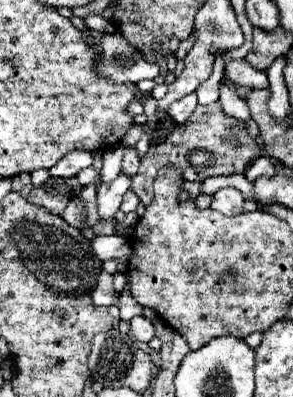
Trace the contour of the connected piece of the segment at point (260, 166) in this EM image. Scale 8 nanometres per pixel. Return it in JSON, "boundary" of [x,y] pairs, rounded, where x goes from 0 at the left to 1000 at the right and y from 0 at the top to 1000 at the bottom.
{"boundary":[[[887,393],[887,398],[867,403],[860,418],[846,423],[840,448],[846,448],[853,458],[867,458],[881,443],[935,443],[935,438],[942,438],[942,428],[935,428],[928,403],[922,403],[915,393]]]}

